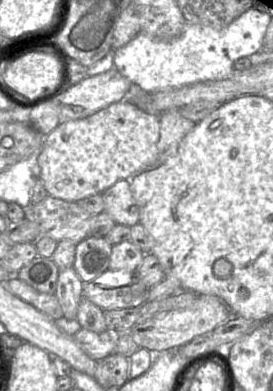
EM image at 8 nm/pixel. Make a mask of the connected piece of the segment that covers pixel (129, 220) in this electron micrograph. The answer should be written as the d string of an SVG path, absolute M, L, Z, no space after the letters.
M121 179L103 192L105 212L116 224L129 227L139 223L139 207L131 190L131 180Z

